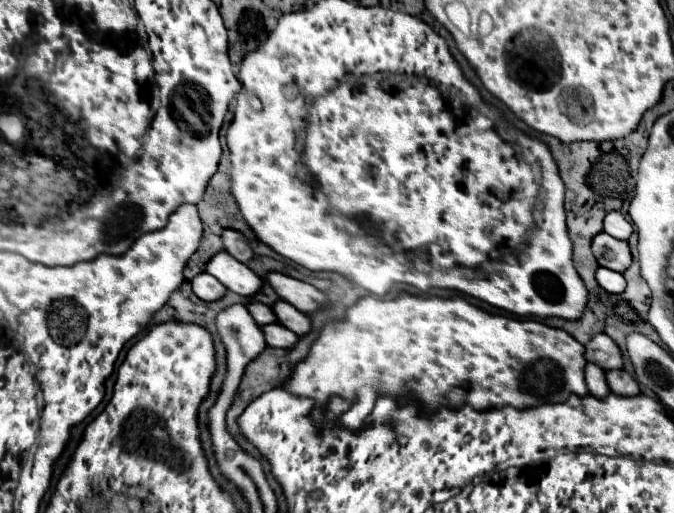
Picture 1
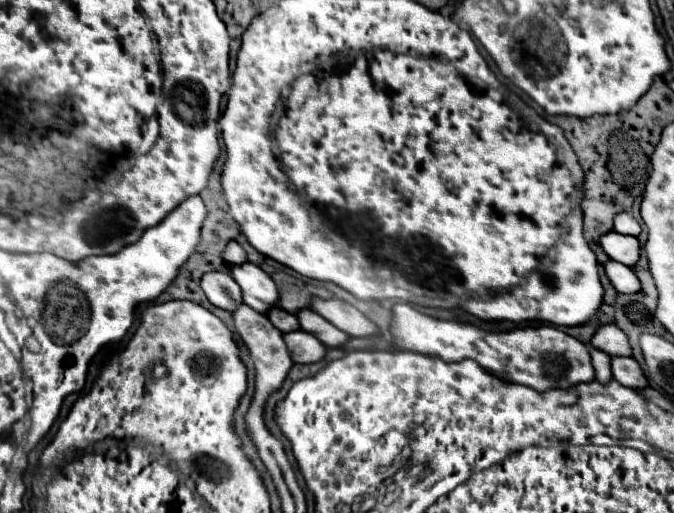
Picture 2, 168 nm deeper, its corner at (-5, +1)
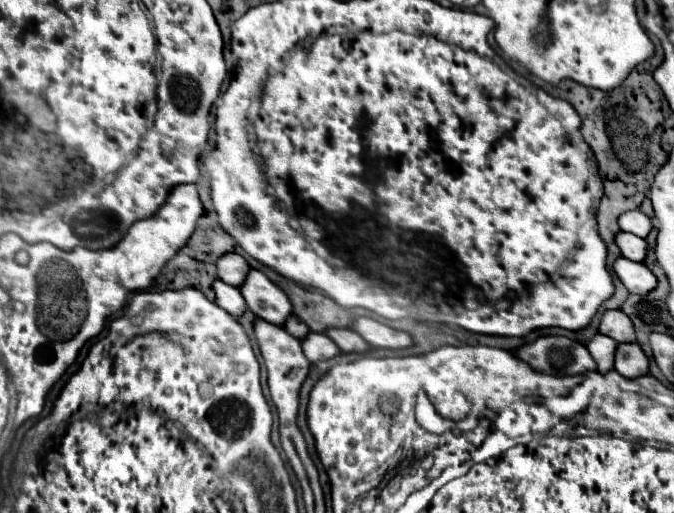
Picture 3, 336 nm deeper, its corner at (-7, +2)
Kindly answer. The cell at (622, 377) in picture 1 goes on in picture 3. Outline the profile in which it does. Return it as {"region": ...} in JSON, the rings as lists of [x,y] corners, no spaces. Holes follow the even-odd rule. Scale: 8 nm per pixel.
{"region":[[[637,343],[617,345],[615,371],[627,379],[635,379],[649,373],[649,361]]]}

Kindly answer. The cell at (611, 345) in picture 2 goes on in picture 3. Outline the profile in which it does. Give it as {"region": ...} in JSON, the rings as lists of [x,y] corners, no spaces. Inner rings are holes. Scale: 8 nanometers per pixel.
{"region":[[[605,311],[601,317],[599,333],[615,339],[617,343],[633,343],[635,341],[633,325],[623,311]]]}

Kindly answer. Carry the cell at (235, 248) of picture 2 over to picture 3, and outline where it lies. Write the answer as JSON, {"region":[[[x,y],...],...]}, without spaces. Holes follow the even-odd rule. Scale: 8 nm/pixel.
{"region":[[[225,253],[217,261],[217,277],[233,287],[239,287],[245,281],[249,269],[247,261],[237,253]]]}

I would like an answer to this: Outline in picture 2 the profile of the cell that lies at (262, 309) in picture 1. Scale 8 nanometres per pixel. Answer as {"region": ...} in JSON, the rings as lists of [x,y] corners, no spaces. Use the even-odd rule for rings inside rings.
{"region":[[[279,306],[271,308],[269,320],[271,320],[271,324],[273,324],[275,328],[279,328],[283,334],[295,332],[295,330],[301,328],[299,322],[297,322],[297,316],[295,316],[295,314],[289,314],[289,312],[285,312],[285,310],[281,310]]]}

